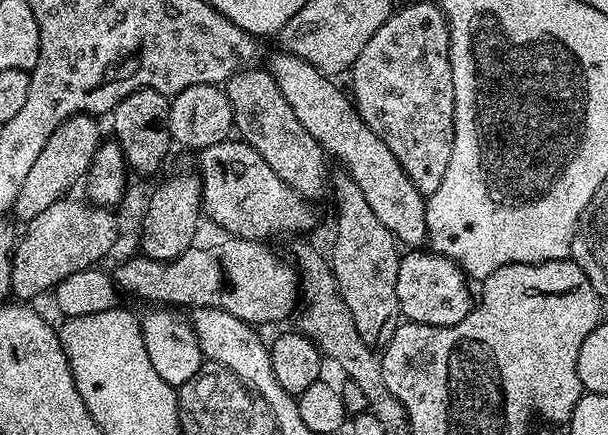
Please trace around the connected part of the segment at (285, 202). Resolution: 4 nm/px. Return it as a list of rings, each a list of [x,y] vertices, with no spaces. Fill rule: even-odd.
[[[230,137],[221,143],[200,148],[201,206],[204,214],[209,215],[225,230],[226,236],[234,239],[268,240],[269,234],[277,235],[282,231],[289,235],[292,231],[309,231],[313,227],[313,211],[308,202],[302,199],[295,189],[291,189],[259,157],[250,143],[237,137]]]

